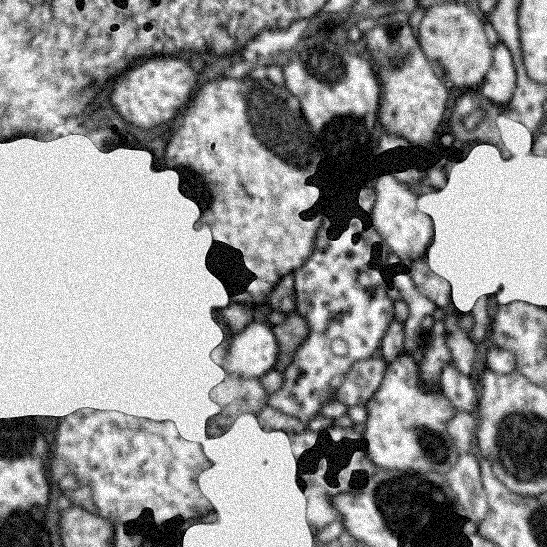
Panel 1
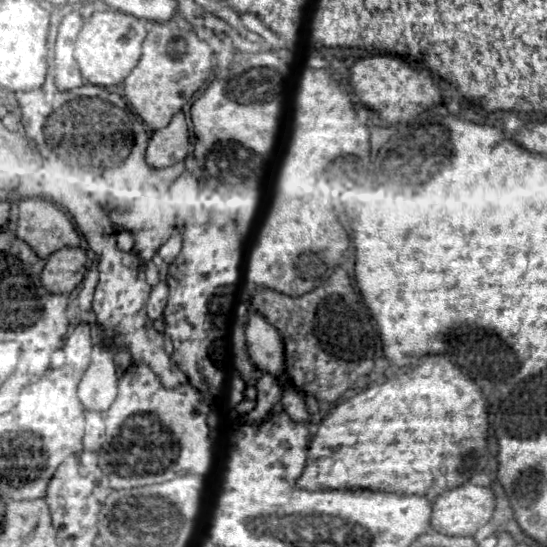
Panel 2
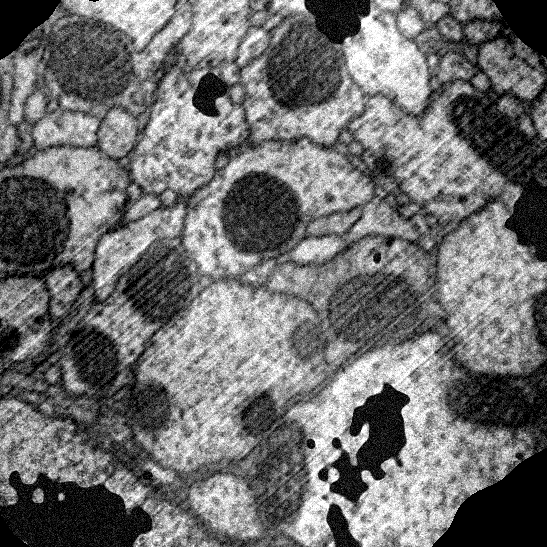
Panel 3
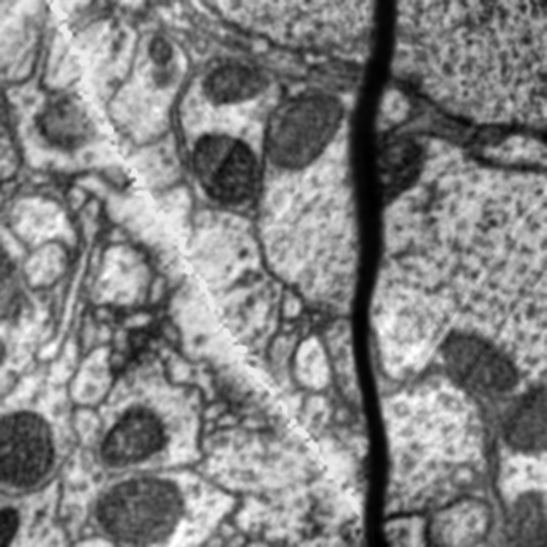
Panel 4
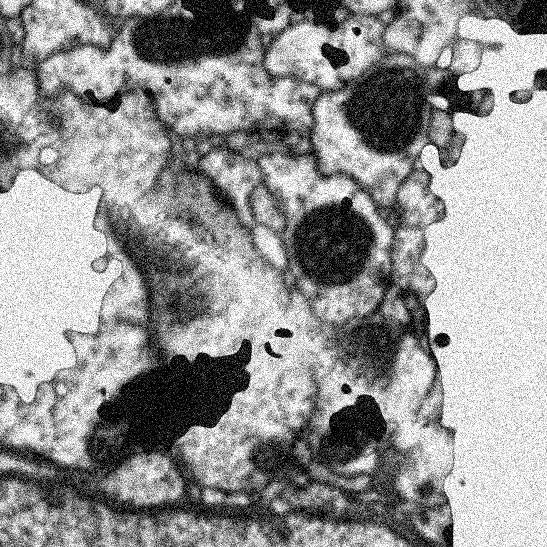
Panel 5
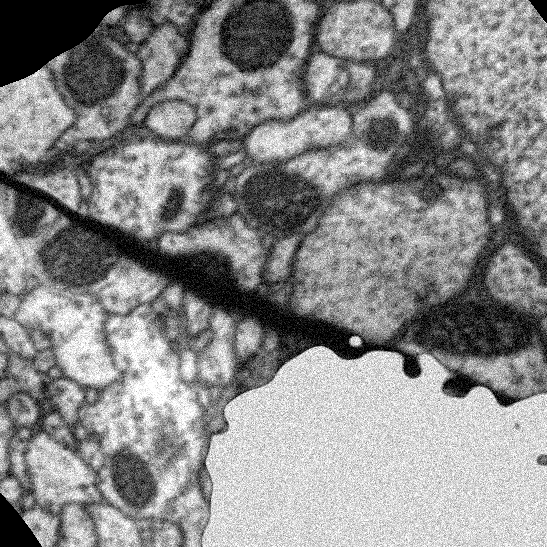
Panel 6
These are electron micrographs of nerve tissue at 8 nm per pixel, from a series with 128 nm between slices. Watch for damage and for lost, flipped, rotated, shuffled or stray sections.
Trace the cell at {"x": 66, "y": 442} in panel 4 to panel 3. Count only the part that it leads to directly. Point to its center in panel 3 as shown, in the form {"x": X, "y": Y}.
{"x": 220, "y": 3}

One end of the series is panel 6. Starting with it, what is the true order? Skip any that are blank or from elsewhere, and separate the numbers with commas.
6, 5, 3, 2, 4, 1

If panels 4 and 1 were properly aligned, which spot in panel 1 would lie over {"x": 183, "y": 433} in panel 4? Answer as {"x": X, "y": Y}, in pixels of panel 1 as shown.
{"x": 372, "y": 429}

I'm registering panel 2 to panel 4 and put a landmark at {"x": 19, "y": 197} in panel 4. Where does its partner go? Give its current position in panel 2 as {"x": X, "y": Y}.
{"x": 26, "y": 207}

